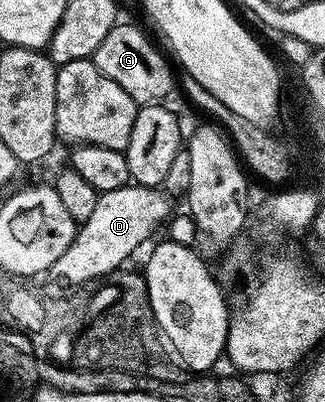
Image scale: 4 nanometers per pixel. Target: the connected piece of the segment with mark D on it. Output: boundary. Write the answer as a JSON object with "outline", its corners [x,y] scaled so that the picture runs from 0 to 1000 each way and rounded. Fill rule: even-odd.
{"outline":[[[400,460],[308,478],[280,540],[240,562],[237,587],[218,600],[206,629],[151,664],[145,692],[163,704],[191,704],[206,714],[200,719],[228,719],[283,692],[320,697],[351,672],[348,684],[388,662],[382,654],[455,600],[458,585],[480,580],[483,562],[495,552],[498,562],[535,532],[532,505],[495,465]]]}

